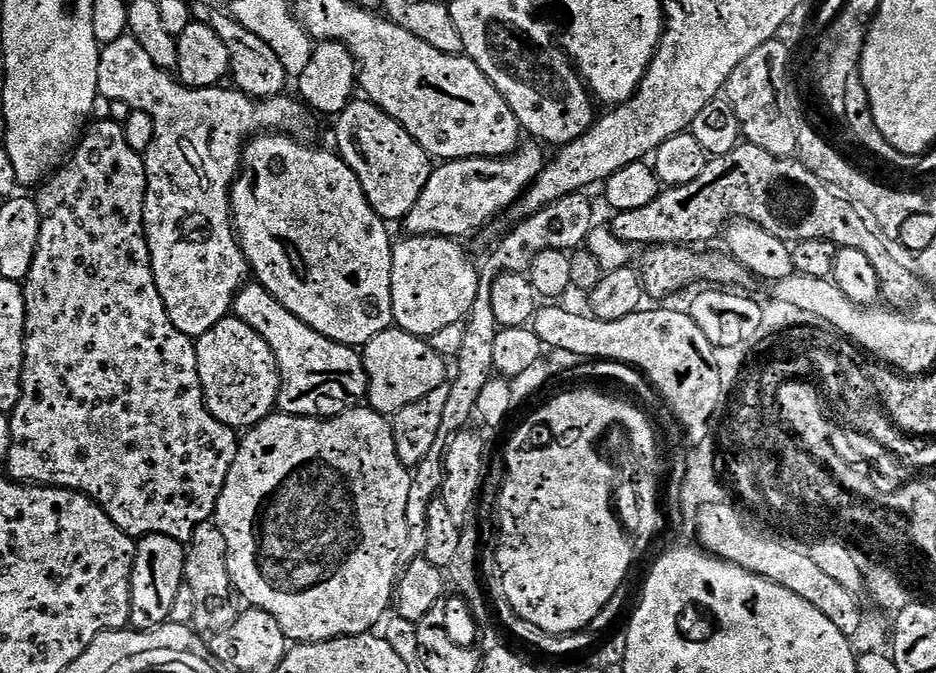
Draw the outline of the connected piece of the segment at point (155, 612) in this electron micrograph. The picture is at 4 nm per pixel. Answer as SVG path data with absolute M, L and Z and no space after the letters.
M146 536L136 545L136 557L132 567L132 619L131 627L136 630L151 630L169 623L172 607L176 604L184 584L184 557L186 548L181 541L169 536Z

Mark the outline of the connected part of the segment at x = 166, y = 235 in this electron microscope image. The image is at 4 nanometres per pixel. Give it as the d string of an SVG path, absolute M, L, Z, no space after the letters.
M130 34L103 47L98 66L98 86L105 101L126 102L131 111L144 112L154 122L154 142L150 142L148 151L143 153L148 179L144 195L144 237L148 240L154 282L158 286L158 294L162 294L170 320L178 330L182 330L182 334L199 338L233 311L236 293L250 276L248 259L236 235L230 203L230 189L242 167L246 142L257 134L268 134L273 130L296 138L303 137L308 128L309 113L299 99L291 100L288 94L257 100L232 86L185 88L175 75L154 66L154 62L150 62L150 54L146 54Z

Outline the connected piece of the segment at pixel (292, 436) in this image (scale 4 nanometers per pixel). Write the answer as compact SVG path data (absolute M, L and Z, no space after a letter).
M357 406L350 408L341 416L333 416L331 418L313 418L310 416L286 416L283 414L273 414L267 416L261 424L254 425L253 428L247 429L243 433L242 439L239 441L236 457L234 458L234 466L230 466L230 474L226 478L226 482L222 486L222 494L216 503L216 515L214 522L222 530L222 534L226 534L226 550L228 551L228 565L230 566L230 578L232 586L236 589L241 597L248 599L247 603L254 608L266 610L266 614L270 614L278 622L278 626L282 626L285 636L292 642L322 642L323 640L333 640L339 636L357 636L363 632L372 632L375 624L384 616L384 611L390 608L394 600L394 593L398 587L398 577L402 572L403 550L406 547L408 524L407 524L407 503L410 497L410 488L413 479L413 473L410 468L404 465L398 456L398 450L395 446L395 436L392 433L392 425L389 417L381 416L375 412L370 406Z

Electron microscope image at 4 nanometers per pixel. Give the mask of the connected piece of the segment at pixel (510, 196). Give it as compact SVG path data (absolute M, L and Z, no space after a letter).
M527 146L521 147L519 151L515 153L514 158L489 158L487 156L475 156L469 160L449 160L441 163L439 166L433 167L432 177L429 178L428 187L422 190L420 197L417 200L417 204L412 210L410 210L408 216L404 217L402 221L402 227L405 228L407 235L411 236L446 236L449 238L465 238L464 236L472 236L479 228L484 228L491 222L495 216L500 216L508 207L515 205L523 196L524 191L538 178L538 174L542 174L544 165L546 163L546 155L544 156L545 149L540 146L532 146L536 148L527 148Z

